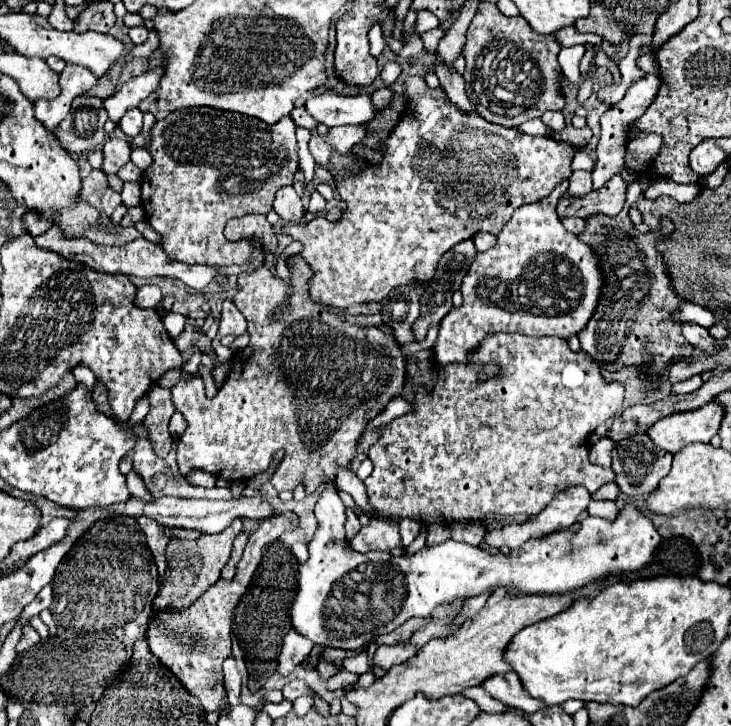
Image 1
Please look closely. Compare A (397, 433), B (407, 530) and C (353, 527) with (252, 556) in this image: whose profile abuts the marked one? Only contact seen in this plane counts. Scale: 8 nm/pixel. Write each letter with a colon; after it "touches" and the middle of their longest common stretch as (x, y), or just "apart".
A: apart
B: apart
C: apart

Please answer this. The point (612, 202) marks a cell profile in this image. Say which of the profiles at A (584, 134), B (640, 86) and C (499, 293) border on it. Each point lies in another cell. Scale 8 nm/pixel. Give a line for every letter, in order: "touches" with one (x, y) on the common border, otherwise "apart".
A: apart
B: touches (606, 181)
C: touches (556, 211)

